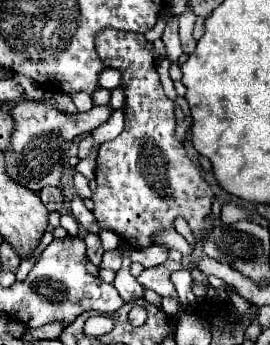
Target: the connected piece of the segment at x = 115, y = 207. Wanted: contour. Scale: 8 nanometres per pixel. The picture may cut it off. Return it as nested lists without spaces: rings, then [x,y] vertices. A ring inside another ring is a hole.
[[[104,29],[96,37],[96,51],[98,57],[104,61],[106,67],[118,69],[122,75],[120,87],[124,89],[124,131],[112,139],[100,145],[98,157],[96,157],[96,191],[92,193],[94,201],[94,215],[100,223],[102,229],[112,229],[118,233],[130,247],[148,247],[154,245],[154,235],[160,229],[166,229],[174,223],[178,215],[182,215],[190,229],[194,231],[194,237],[200,241],[206,231],[204,231],[204,219],[212,209],[214,193],[204,181],[200,169],[196,163],[192,163],[186,157],[184,147],[174,139],[174,109],[176,103],[170,101],[160,85],[160,77],[156,71],[156,59],[154,59],[154,47],[150,41],[144,39],[142,33],[128,33],[128,31],[118,31],[118,29]]]

